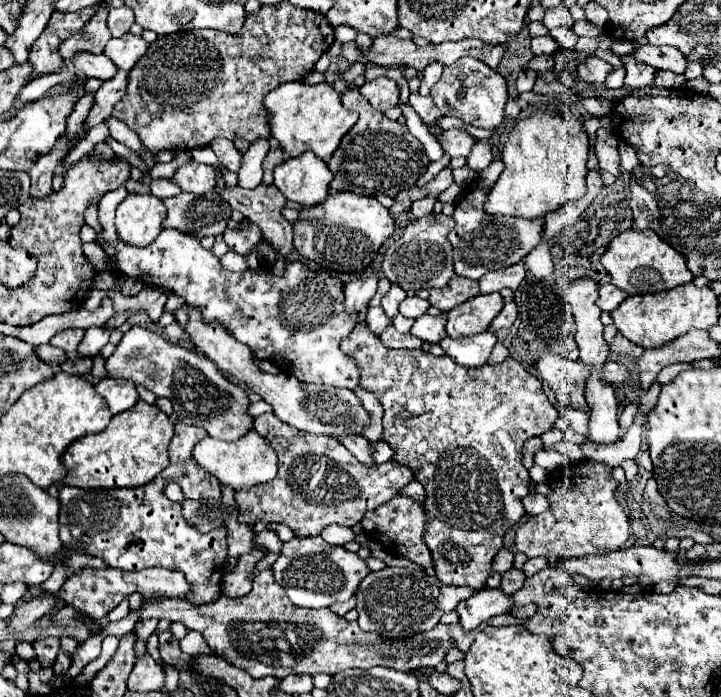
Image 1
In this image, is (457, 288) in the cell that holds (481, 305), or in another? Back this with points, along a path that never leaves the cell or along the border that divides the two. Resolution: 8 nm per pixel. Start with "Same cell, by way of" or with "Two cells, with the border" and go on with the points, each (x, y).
Two cells, with the border (446, 314), (455, 307), (465, 303), (465, 301), (480, 294)

